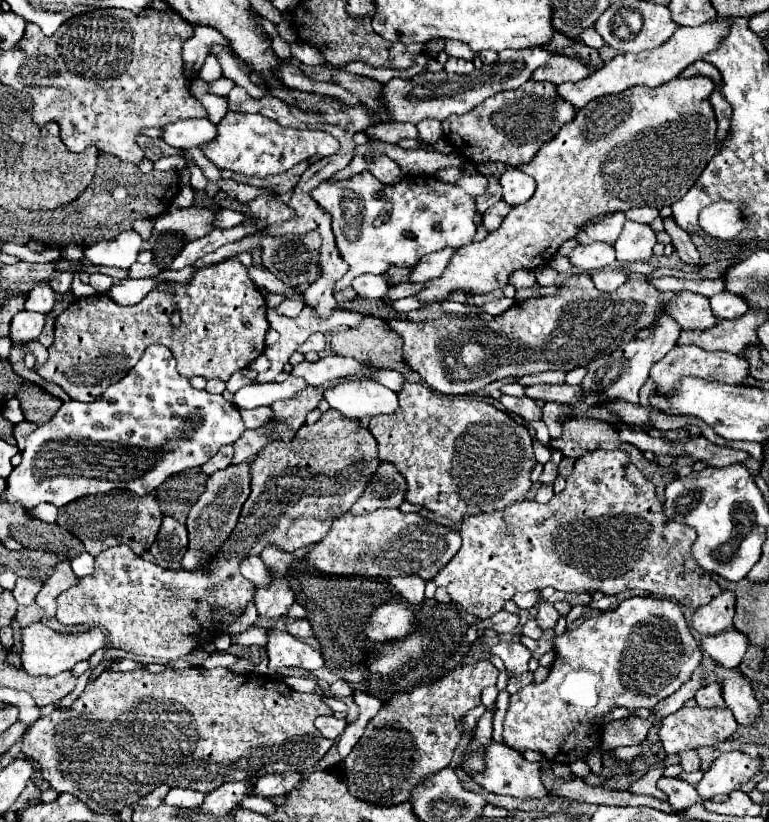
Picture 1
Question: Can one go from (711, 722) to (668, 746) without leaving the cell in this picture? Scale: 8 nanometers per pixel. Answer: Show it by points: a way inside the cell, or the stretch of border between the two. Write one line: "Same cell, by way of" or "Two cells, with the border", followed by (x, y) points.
Same cell, by way of (690, 731)

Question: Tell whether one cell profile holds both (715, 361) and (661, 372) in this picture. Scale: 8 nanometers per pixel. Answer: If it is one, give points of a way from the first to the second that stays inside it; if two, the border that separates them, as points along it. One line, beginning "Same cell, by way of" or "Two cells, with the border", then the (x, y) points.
Same cell, by way of (695, 370)

